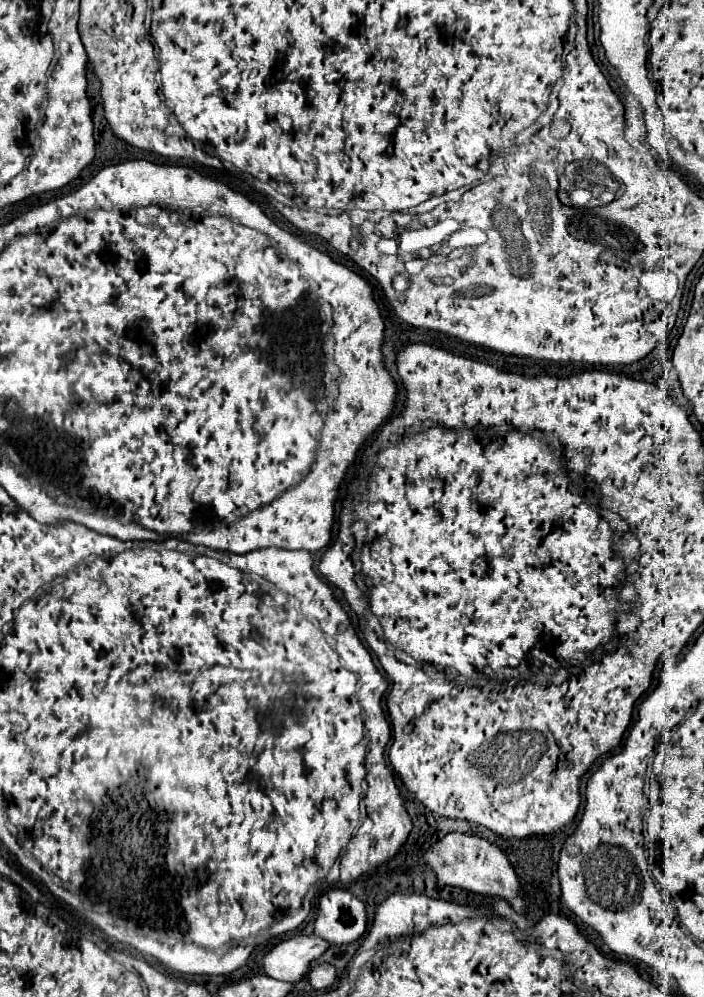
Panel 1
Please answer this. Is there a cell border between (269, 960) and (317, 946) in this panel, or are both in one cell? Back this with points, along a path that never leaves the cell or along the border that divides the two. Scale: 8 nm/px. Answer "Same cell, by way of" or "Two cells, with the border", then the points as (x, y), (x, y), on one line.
Same cell, by way of (306, 957)

